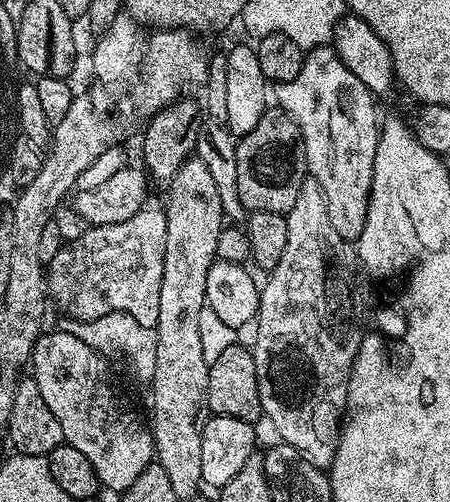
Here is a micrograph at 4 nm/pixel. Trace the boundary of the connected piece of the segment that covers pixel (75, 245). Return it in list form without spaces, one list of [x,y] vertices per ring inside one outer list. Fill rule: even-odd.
[[[162,209],[138,210],[129,220],[121,224],[105,224],[84,229],[83,238],[76,242],[68,241],[60,246],[53,260],[45,266],[45,287],[50,301],[55,302],[76,323],[92,322],[112,310],[133,316],[137,324],[154,331],[157,324],[157,312],[161,304],[159,289],[163,279],[163,257],[165,256],[166,216]]]

